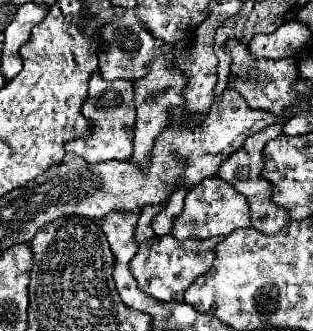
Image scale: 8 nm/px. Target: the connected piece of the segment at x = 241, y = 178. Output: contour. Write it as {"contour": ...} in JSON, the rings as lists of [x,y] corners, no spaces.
{"contour":[[[274,123],[266,129],[262,129],[260,133],[248,137],[244,141],[244,145],[232,153],[220,167],[218,171],[218,177],[224,179],[226,183],[230,183],[238,193],[242,193],[246,199],[248,199],[248,205],[250,205],[250,227],[264,233],[264,235],[276,235],[288,221],[290,221],[290,211],[288,209],[282,209],[280,205],[276,205],[272,201],[272,195],[274,195],[274,187],[268,183],[268,179],[262,177],[262,167],[264,167],[264,145],[270,141],[270,139],[276,139],[280,133],[282,133],[282,123]]]}

